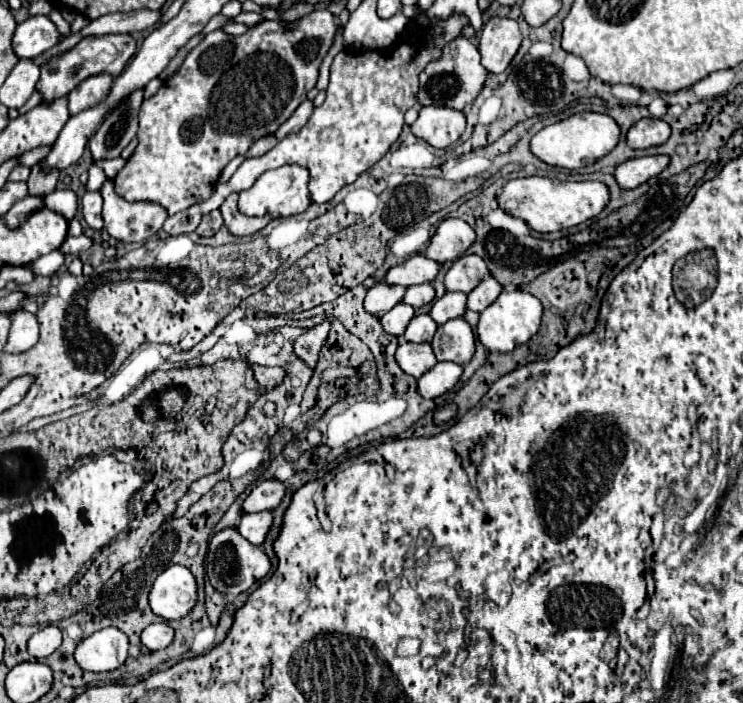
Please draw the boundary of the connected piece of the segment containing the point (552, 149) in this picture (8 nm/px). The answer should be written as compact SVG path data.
M581 112L539 130L531 138L531 152L545 164L575 170L587 164L595 164L599 158L609 154L617 146L617 142L619 142L619 126L611 116L597 112Z

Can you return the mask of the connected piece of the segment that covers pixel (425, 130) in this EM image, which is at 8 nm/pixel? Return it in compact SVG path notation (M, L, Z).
M423 106L411 130L433 148L447 148L463 134L465 114L447 106Z

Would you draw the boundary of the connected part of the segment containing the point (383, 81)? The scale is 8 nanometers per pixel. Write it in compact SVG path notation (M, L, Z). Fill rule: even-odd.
M419 16L413 24L417 28L406 35L423 34L423 44L419 36L403 37L392 44L393 52L357 52L357 50L341 50L331 64L331 80L327 86L325 102L315 108L309 122L295 132L293 136L285 136L279 144L259 158L247 158L235 174L225 184L217 184L213 194L193 204L191 208L169 216L163 224L163 230L171 236L193 232L203 214L219 208L223 200L231 192L247 190L255 184L255 180L273 168L283 164L305 164L309 168L309 192L313 202L329 202L337 190L347 184L353 184L359 174L371 168L383 154L391 148L391 144L399 138L403 128L403 112L415 104L419 92L419 74L421 70L435 58L439 58L445 42L461 36L461 28L469 20L465 16L451 16L449 20L429 20Z

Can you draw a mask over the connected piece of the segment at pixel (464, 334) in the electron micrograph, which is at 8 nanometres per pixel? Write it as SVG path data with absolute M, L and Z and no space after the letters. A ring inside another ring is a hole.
M453 318L437 328L431 346L437 362L465 364L475 354L475 336L465 318Z

